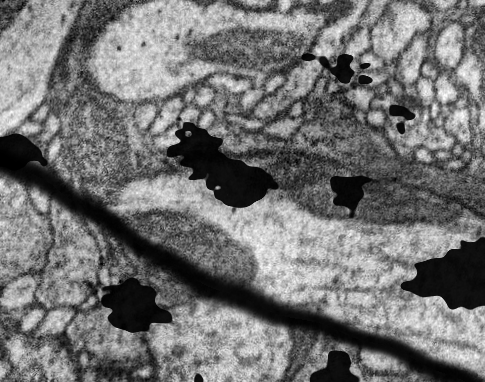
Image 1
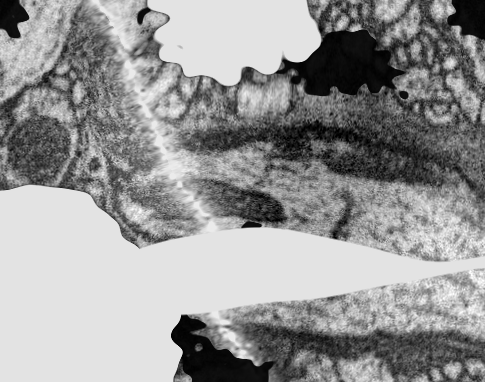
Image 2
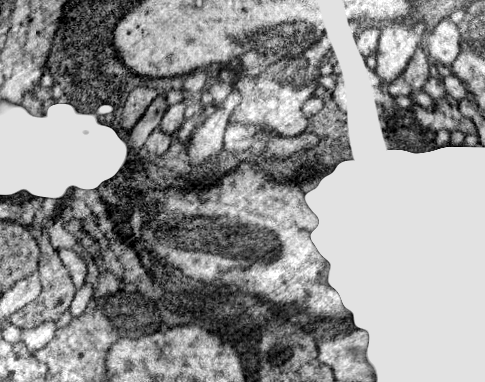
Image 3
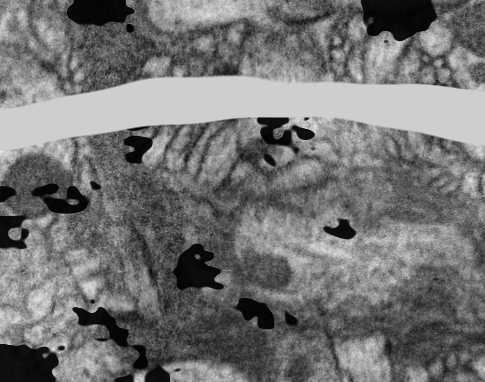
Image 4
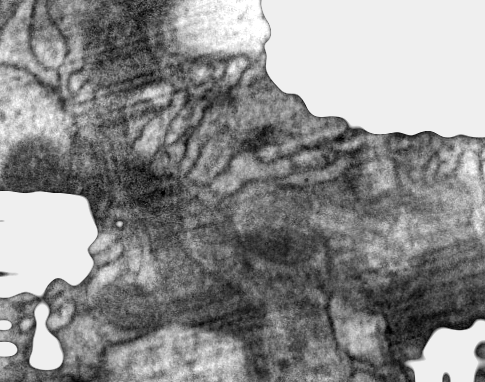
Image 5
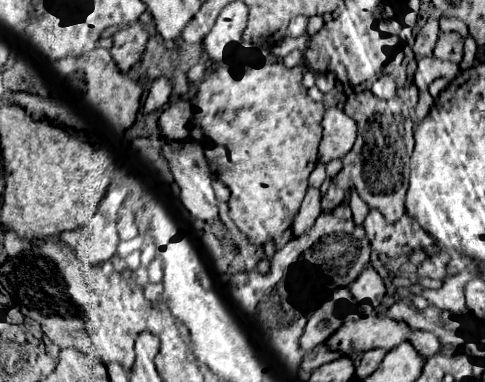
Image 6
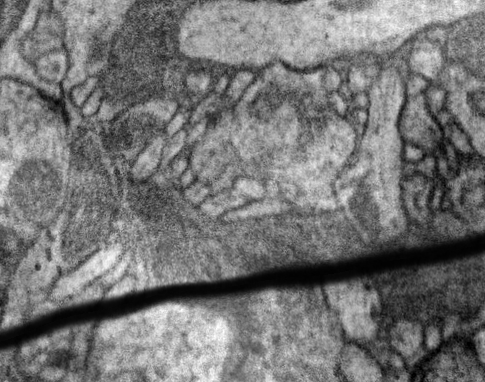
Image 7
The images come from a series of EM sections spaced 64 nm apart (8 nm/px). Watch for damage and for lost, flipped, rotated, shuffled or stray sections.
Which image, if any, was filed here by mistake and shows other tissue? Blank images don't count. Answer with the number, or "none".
6

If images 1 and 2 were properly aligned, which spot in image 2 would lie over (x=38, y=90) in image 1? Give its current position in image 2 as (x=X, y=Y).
(x=53, y=54)

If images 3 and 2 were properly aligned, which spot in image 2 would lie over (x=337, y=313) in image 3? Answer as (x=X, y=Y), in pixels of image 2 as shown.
(x=349, y=325)

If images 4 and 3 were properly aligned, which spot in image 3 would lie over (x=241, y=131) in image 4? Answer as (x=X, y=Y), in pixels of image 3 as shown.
(x=226, y=124)

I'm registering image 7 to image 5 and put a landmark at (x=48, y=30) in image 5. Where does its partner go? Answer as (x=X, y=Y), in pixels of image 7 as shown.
(x=51, y=43)

